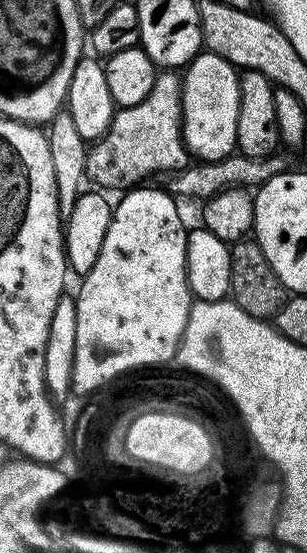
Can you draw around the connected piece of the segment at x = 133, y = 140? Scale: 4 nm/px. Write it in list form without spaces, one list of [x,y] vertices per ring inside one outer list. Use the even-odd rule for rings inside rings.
[[[163,72],[158,75],[155,91],[141,105],[116,113],[111,129],[98,145],[88,149],[85,174],[100,186],[96,186],[100,191],[127,192],[154,174],[182,171],[188,162],[183,144],[183,83],[178,73]]]

